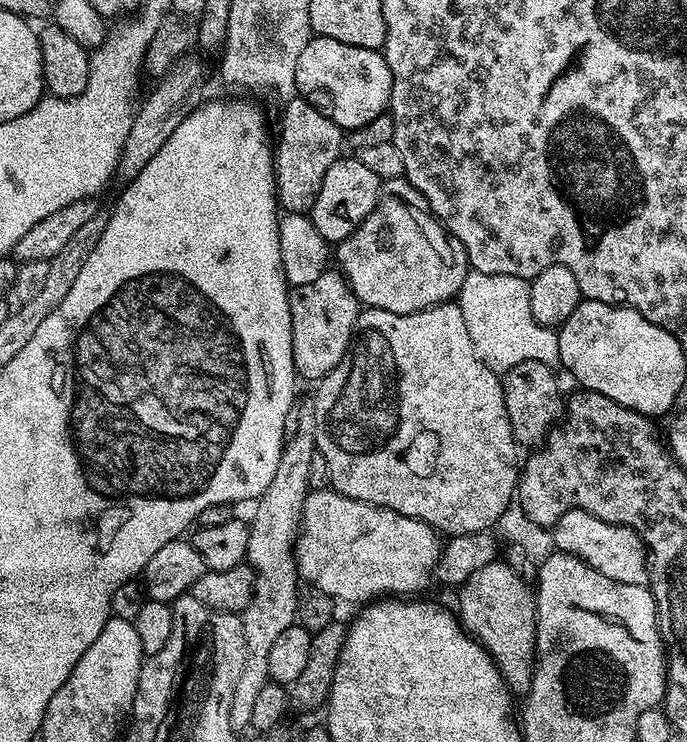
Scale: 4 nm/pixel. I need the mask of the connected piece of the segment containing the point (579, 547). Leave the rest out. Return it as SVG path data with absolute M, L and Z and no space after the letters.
M570 510L562 514L562 518L558 518L558 522L552 525L550 535L556 543L553 545L559 551L577 556L582 562L586 562L586 566L598 570L598 574L606 574L606 578L614 578L614 582L647 585L648 549L634 530L626 526L602 522L594 518L594 514L586 514L582 510Z

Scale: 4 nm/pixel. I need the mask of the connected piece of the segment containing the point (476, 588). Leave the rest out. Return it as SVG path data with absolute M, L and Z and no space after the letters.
M503 560L482 566L461 585L456 609L465 631L490 653L509 691L520 698L527 696L532 685L537 632L535 591L522 577Z

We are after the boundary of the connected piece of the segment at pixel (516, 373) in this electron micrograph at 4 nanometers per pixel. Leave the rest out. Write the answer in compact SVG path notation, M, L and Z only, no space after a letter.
M518 362L518 366L503 373L506 414L510 418L510 430L521 449L532 450L543 444L566 411L566 400L563 395L560 397L560 384L556 381L556 374L553 368L542 362Z

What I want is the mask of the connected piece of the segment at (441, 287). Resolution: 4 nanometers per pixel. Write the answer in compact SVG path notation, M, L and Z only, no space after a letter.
M403 176L381 183L374 210L346 239L335 245L334 264L348 279L352 293L364 308L390 310L390 314L421 312L424 308L449 303L459 297L462 282L470 271L468 255L462 242L449 236L443 224L428 209L426 198L422 198L422 194L414 190L411 182Z

